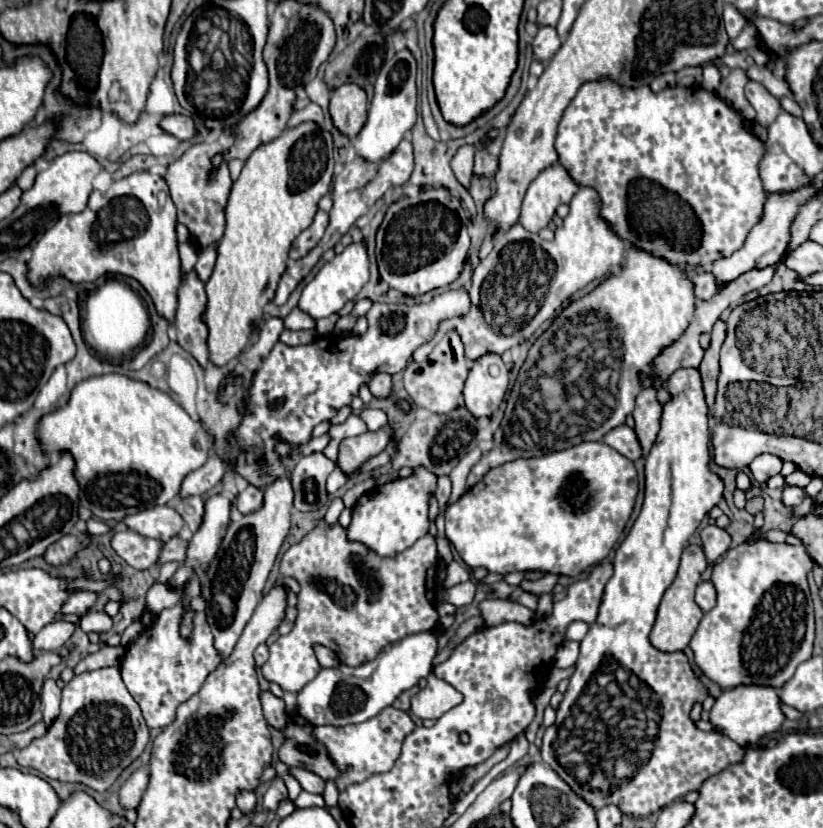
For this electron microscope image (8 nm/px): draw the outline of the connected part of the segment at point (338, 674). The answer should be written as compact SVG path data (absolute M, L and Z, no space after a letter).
M420 631L386 645L376 661L364 663L360 667L322 667L318 675L300 691L298 713L314 725L348 725L366 721L386 705L392 705L402 691L428 677L432 673L432 659L436 657L436 651L438 633Z

